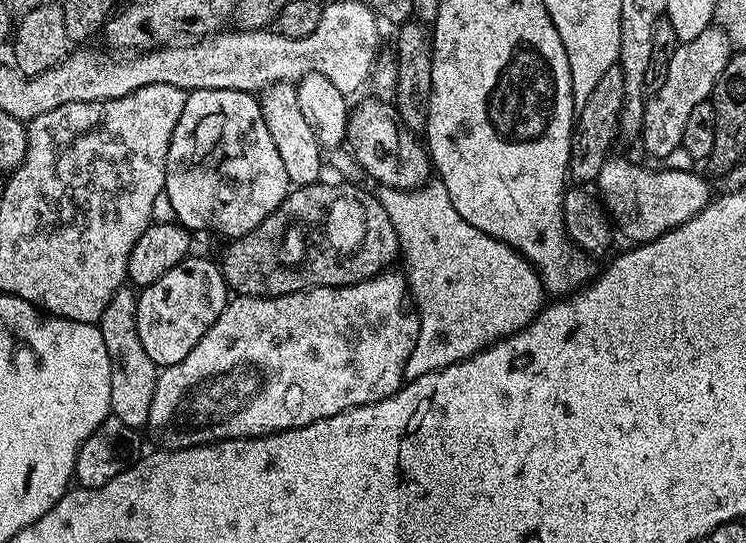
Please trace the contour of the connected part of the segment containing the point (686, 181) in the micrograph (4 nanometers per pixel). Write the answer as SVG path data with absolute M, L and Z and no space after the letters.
M615 158L605 160L598 187L615 227L620 227L626 239L636 240L632 242L637 245L656 240L679 224L685 224L697 216L714 196L711 186L696 172L687 172L684 168L660 168L655 172L652 168Z

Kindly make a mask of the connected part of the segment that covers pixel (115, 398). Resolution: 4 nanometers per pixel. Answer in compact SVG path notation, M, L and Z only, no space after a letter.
M131 287L119 288L110 298L98 318L98 329L102 342L106 342L110 354L110 412L122 418L126 426L140 430L148 424L150 402L154 402L154 386L158 375L158 366L146 354L142 347L142 338L138 338L136 321L137 293Z

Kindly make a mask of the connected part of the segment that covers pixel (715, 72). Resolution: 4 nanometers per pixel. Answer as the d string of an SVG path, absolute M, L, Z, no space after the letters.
M704 26L697 32L700 33L690 37L685 44L684 41L677 43L662 86L647 97L648 105L642 108L644 148L656 156L668 156L676 147L681 147L688 116L694 114L694 106L705 103L711 97L712 85L722 74L730 55L728 34L722 28Z

